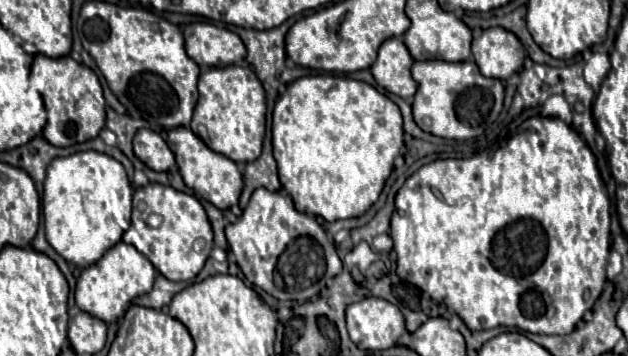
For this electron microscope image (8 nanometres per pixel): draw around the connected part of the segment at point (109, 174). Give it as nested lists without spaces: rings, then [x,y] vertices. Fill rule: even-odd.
[[[87,150],[65,158],[55,158],[47,166],[43,192],[43,222],[47,242],[67,262],[87,268],[93,266],[131,224],[131,196],[133,188],[125,168],[107,154]]]

